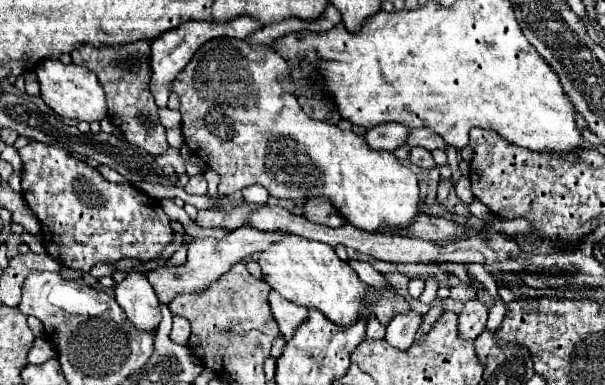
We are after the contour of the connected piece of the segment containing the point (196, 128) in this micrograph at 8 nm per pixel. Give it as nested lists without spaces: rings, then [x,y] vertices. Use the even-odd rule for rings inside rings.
[[[224,37],[206,42],[184,71],[178,73],[172,89],[180,99],[182,135],[192,155],[200,157],[220,175],[218,193],[232,195],[252,183],[260,183],[272,197],[280,199],[304,201],[316,195],[326,195],[350,225],[364,231],[410,227],[414,217],[420,213],[416,173],[402,165],[394,153],[368,149],[364,137],[352,131],[342,131],[336,125],[310,119],[298,105],[298,99],[286,93],[278,81],[278,75],[288,73],[286,65],[288,63],[266,45],[254,47],[242,39]]]

